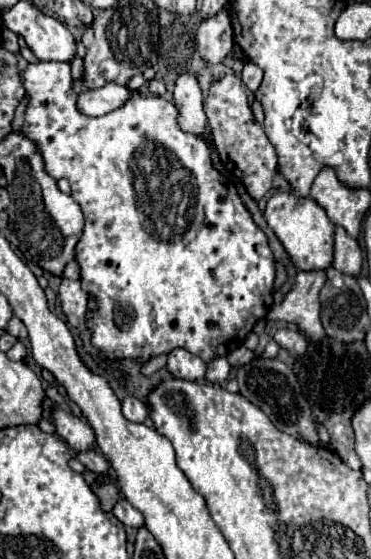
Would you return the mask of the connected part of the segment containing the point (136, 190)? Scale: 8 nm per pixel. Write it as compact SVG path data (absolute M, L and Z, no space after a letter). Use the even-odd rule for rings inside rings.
M29 63L29 67L23 73L23 83L27 93L31 95L31 101L25 111L25 123L23 133L29 135L39 145L39 151L45 161L45 169L51 177L61 179L67 177L71 183L71 197L81 205L85 227L79 243L75 245L75 259L79 263L79 281L81 287L93 297L93 303L97 307L97 315L87 315L85 325L91 331L91 343L95 351L105 359L135 359L139 363L147 363L149 357L157 357L163 353L173 351L175 347L183 347L197 357L201 357L205 363L209 363L215 357L223 357L243 345L245 337L251 333L253 325L263 319L271 305L273 305L273 281L275 281L275 257L267 245L265 233L253 223L251 213L243 205L235 185L227 181L211 161L211 149L207 141L201 137L189 135L177 127L177 109L173 103L161 99L161 97L141 97L139 93L133 93L129 101L125 101L119 109L103 115L103 117L85 117L77 111L77 95L71 89L71 67L69 63Z

